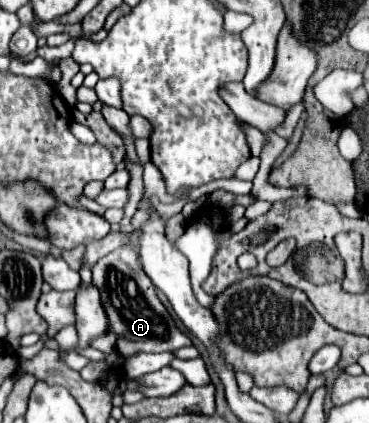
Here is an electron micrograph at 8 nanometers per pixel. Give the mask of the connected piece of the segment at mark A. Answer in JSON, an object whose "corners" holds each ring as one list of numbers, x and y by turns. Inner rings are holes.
{"corners":[[128,245,108,253,96,263,96,267,92,269,92,285,100,291,102,307,108,315,110,329,118,335,116,347,124,357,136,355,140,351,160,353,192,345,192,341,174,325,172,317,160,303,156,289,152,287,152,281,142,271,136,253]]}

